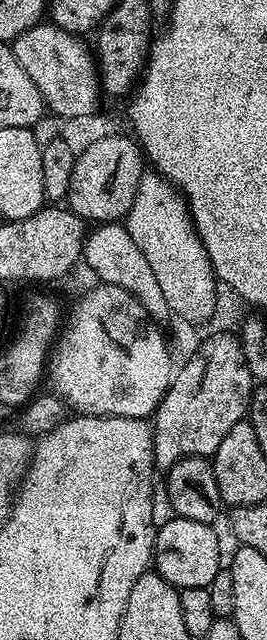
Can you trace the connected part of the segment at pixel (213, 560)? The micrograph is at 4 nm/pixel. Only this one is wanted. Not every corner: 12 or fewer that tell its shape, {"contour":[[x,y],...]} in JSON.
{"contour":[[159,523],[152,566],[177,590],[222,569],[215,525]]}

